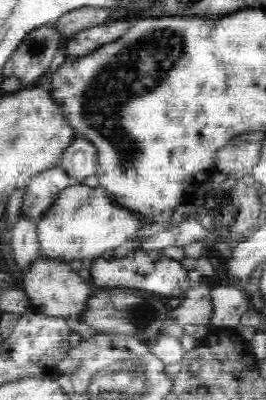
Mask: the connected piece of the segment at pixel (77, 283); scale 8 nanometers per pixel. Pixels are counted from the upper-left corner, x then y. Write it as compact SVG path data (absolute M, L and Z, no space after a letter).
M41 257L26 272L24 280L25 294L32 304L30 311L64 319L76 318L77 321L83 322L88 308L91 307L88 305L88 300L93 296L92 288L88 281L84 283L79 274L73 271L68 264L49 263Z

